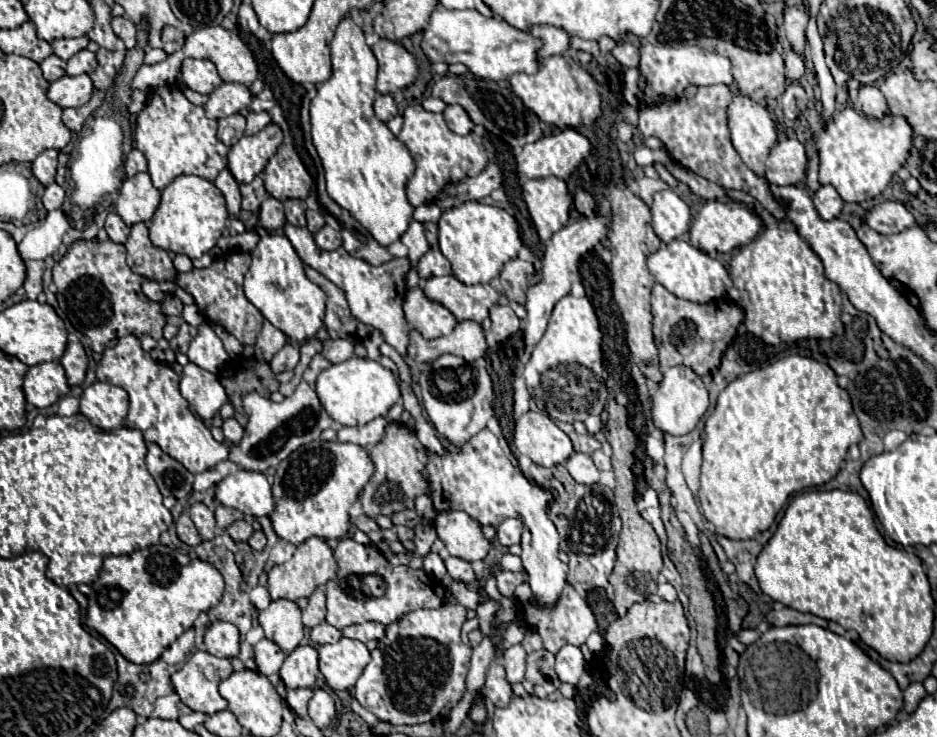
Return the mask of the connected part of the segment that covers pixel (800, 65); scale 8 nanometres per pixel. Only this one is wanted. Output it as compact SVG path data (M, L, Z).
M784 42L784 62L786 62L786 76L790 80L798 80L804 76L804 62L802 58L790 48L788 42Z

